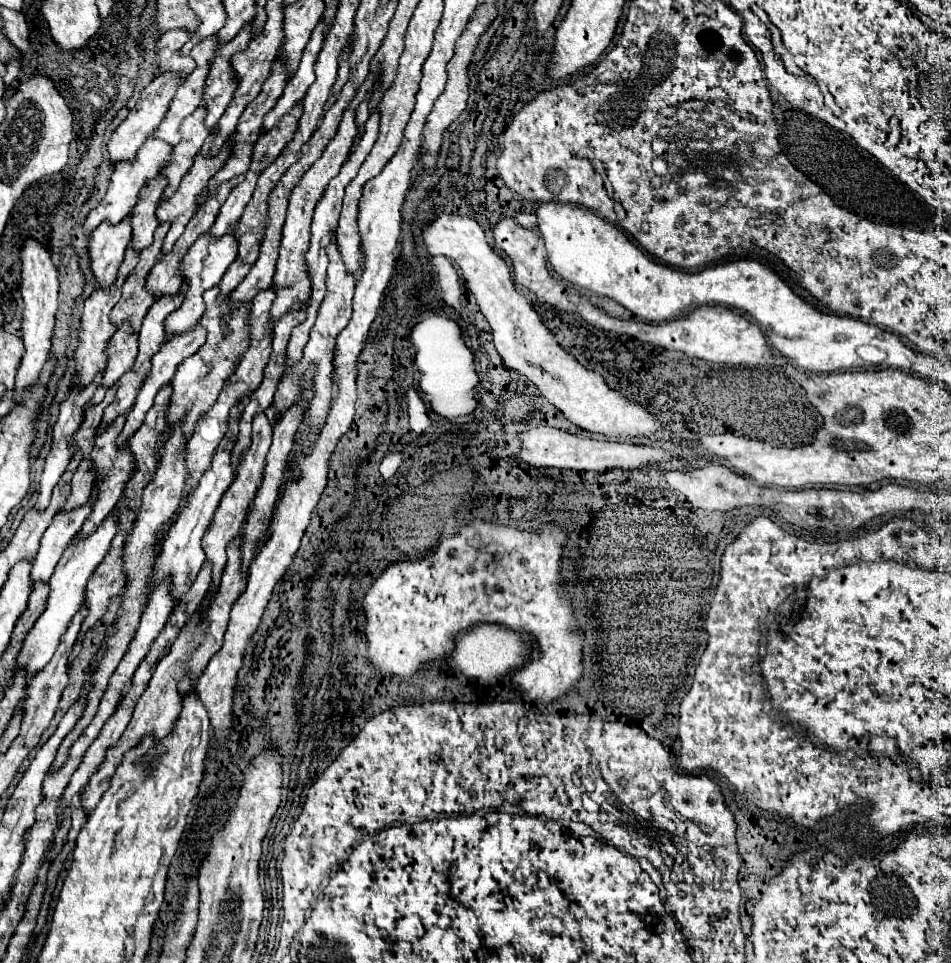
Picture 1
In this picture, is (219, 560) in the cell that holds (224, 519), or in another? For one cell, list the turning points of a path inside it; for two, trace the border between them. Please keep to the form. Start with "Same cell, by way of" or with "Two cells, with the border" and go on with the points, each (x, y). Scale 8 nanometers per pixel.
Same cell, by way of (217, 540)

